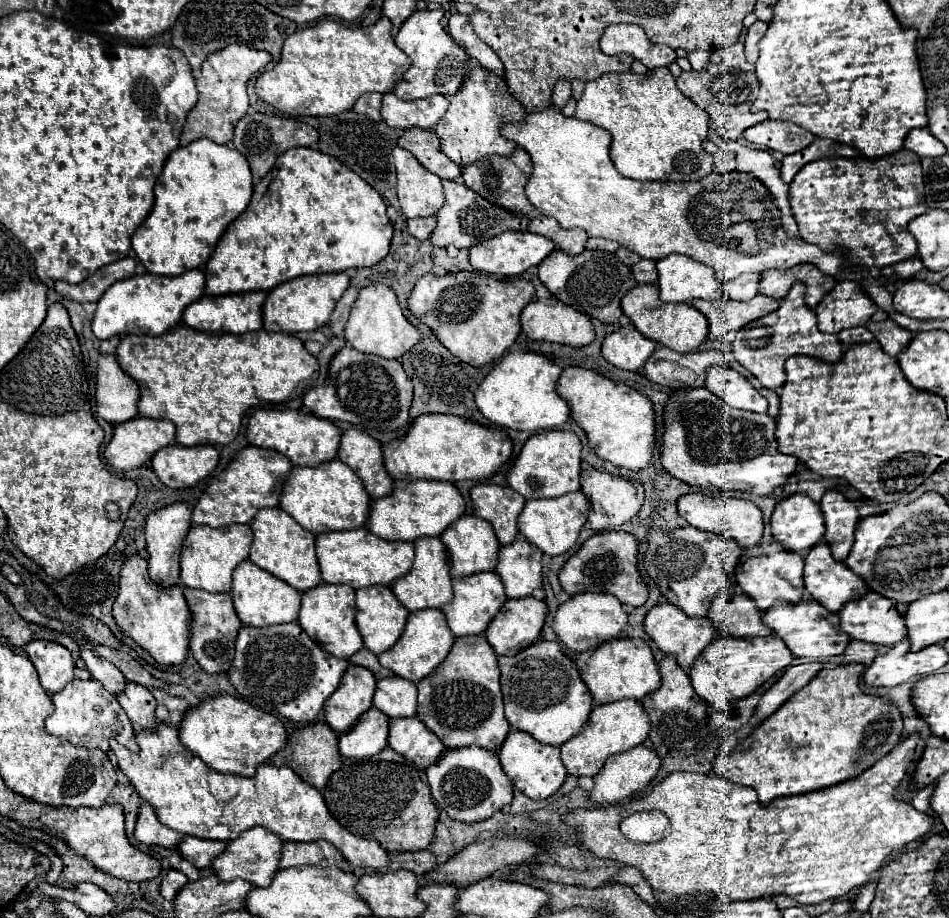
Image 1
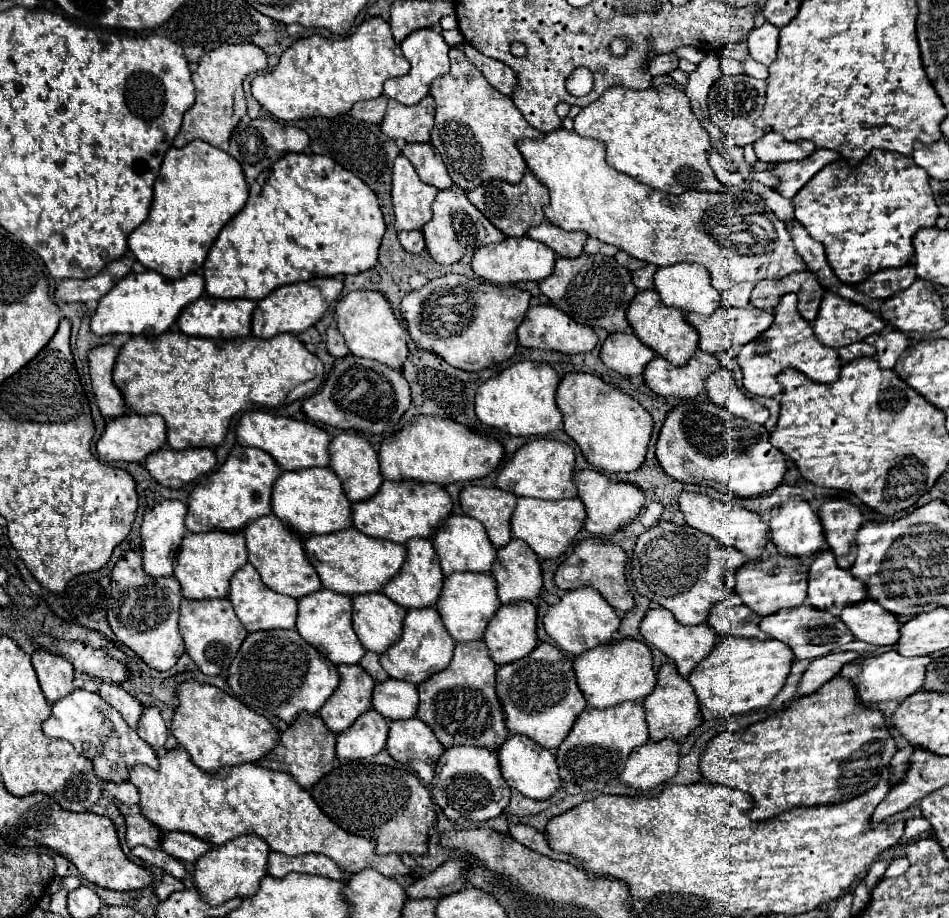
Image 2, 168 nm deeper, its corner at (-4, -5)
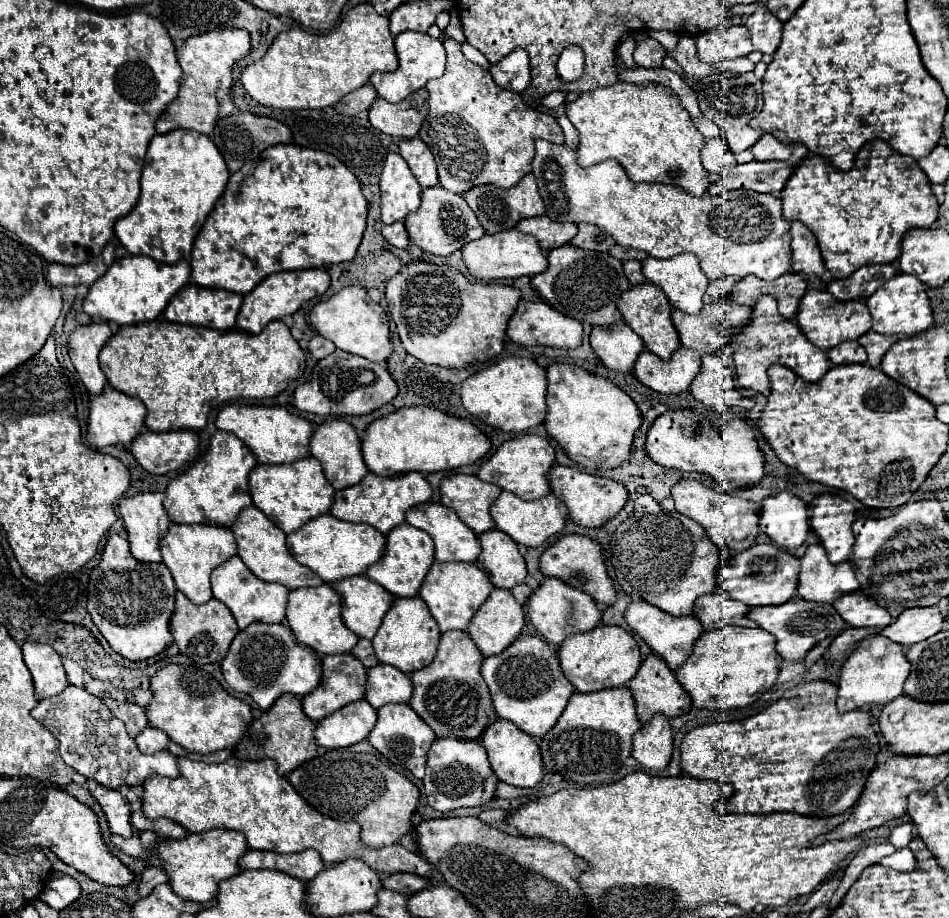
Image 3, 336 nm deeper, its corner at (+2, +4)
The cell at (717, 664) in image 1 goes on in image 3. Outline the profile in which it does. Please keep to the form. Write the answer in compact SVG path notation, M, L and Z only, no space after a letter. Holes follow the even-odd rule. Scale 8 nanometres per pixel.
M724 626L704 632L694 644L688 660L676 670L676 678L690 694L696 708L732 710L756 702L768 692L778 678L778 654L774 654L774 638L762 628Z

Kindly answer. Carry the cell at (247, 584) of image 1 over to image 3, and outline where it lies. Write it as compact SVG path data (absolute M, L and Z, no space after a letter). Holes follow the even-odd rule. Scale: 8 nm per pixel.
M232 556L230 560L226 560L218 568L214 568L214 574L210 576L210 584L212 584L212 598L226 604L226 608L236 618L240 630L244 630L252 622L264 622L264 624L284 622L288 588L282 584L268 584L268 582L256 578L238 556Z

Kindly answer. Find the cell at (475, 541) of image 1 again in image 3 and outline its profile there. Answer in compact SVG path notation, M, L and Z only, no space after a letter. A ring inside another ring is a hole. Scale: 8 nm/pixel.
M426 502L420 506L414 506L406 512L406 522L428 532L434 540L434 558L436 562L476 562L480 554L478 538L476 534L446 506L438 502Z

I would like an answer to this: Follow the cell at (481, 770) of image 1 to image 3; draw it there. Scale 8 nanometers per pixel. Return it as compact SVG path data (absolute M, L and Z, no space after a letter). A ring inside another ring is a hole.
M436 738L428 750L428 764L424 776L424 794L434 810L448 812L462 806L482 806L494 798L498 778L490 770L484 746L478 740Z

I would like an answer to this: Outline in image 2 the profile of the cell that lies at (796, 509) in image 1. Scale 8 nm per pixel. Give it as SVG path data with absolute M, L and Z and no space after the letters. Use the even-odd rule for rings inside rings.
M790 499L772 511L770 539L780 555L812 557L824 545L824 529L810 503Z

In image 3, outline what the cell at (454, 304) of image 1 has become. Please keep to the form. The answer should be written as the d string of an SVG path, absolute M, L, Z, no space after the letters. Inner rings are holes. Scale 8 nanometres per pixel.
M420 260L408 262L392 280L386 282L386 302L392 320L396 322L400 342L408 354L424 364L464 368L474 362L486 362L502 352L506 326L520 302L520 290L492 282L470 282L452 266L436 266Z

